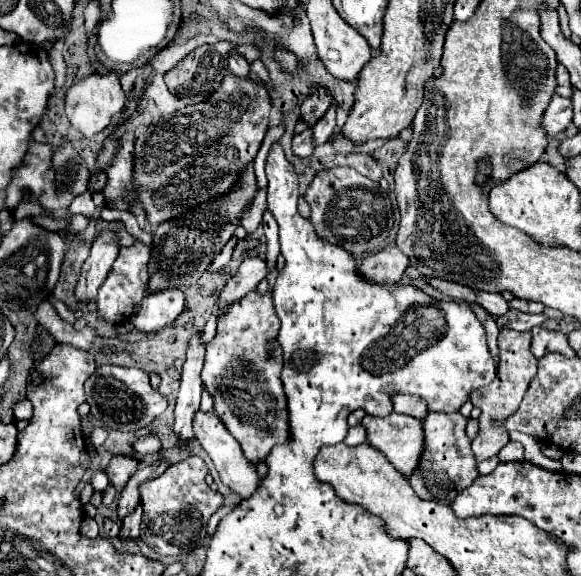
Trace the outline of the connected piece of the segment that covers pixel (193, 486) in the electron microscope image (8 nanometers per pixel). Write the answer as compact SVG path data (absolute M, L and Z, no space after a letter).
M190 456L188 460L172 464L160 478L142 484L140 496L144 516L140 538L160 556L178 558L208 544L206 526L210 516L222 506L224 496L220 492L214 492L206 484L206 476L208 468L204 460L198 456Z

